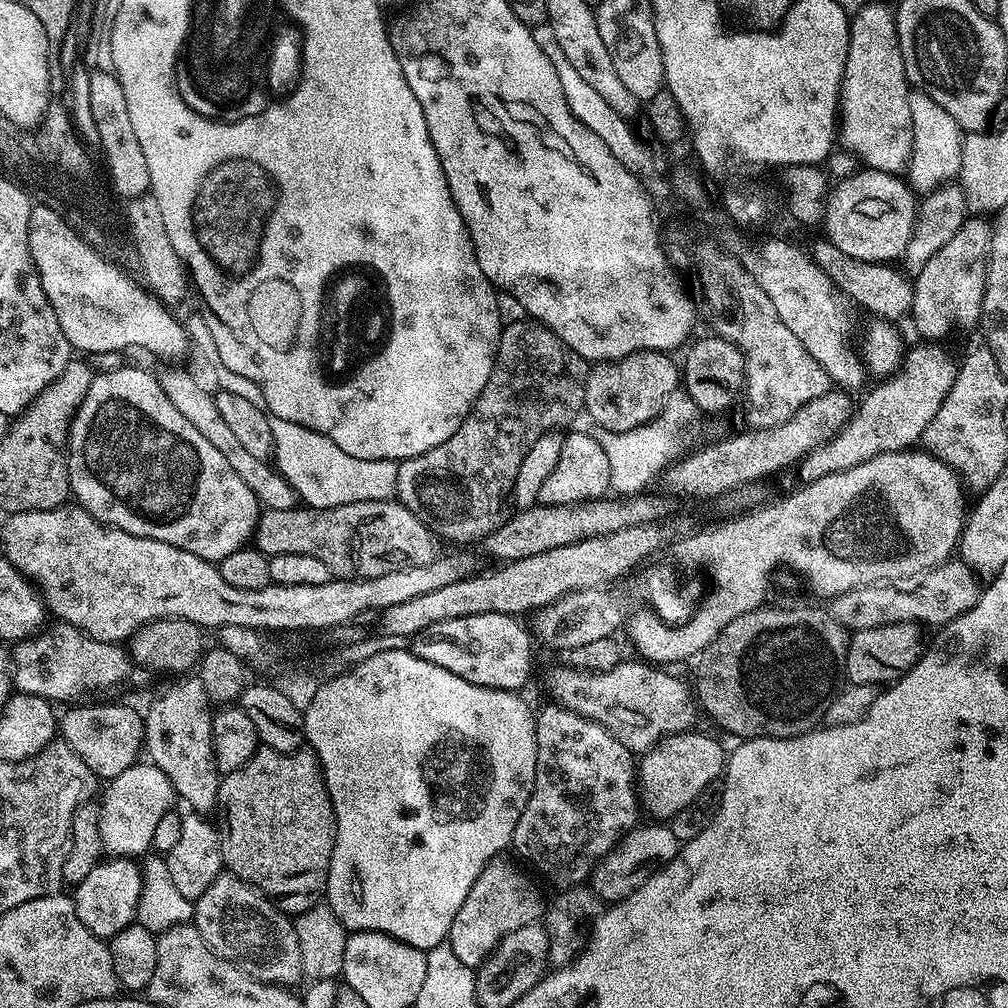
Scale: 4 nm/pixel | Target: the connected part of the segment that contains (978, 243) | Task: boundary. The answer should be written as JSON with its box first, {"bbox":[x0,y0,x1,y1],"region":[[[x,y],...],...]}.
{"bbox":[910,215,993,342],"region":[[[969,215],[964,225],[958,230],[958,234],[954,234],[954,238],[950,238],[950,242],[946,242],[946,246],[942,246],[942,250],[938,250],[938,254],[934,254],[934,258],[930,258],[930,262],[926,262],[926,266],[922,266],[922,270],[915,273],[910,320],[916,323],[917,330],[924,335],[921,337],[927,341],[932,342],[942,338],[940,336],[944,335],[950,326],[958,323],[959,320],[975,321],[979,317],[980,307],[984,301],[988,255],[992,249],[992,225],[993,221],[983,215]]]}

